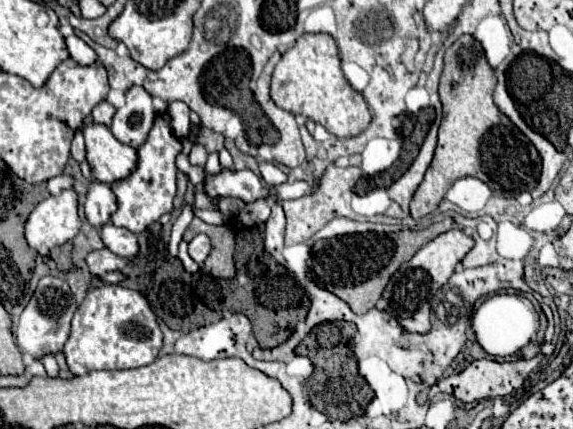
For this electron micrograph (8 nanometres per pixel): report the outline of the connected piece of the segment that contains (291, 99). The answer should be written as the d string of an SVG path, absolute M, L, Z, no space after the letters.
M303 24L295 26L299 37L295 39L294 45L287 49L281 57L281 61L275 65L273 71L273 81L271 81L271 99L275 101L277 107L293 113L293 115L303 115L315 123L321 123L329 133L333 133L339 139L347 139L347 137L355 137L361 131L365 131L371 123L371 113L367 109L367 103L363 99L361 93L353 91L351 85L345 79L343 73L343 59L341 59L339 49L333 41L331 35L327 33L305 33Z

